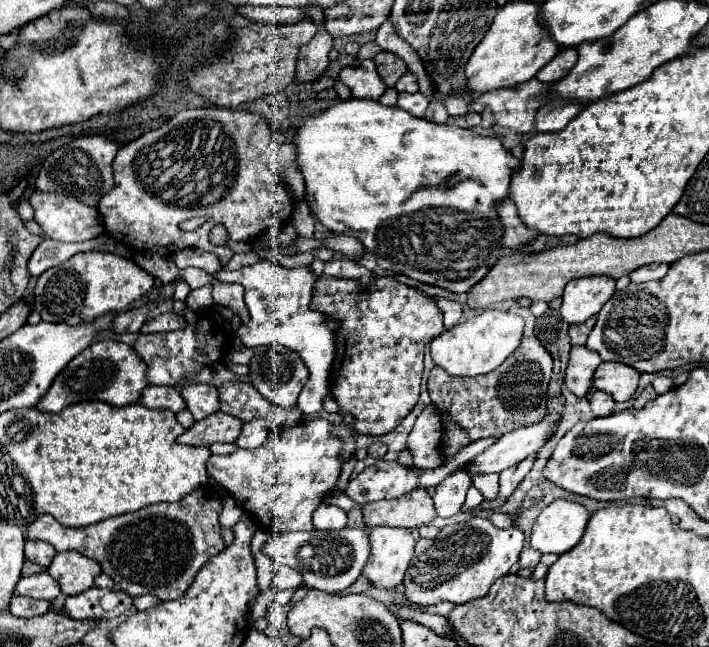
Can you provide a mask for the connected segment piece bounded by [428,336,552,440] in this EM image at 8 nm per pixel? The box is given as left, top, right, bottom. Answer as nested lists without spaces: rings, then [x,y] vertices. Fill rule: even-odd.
[[[534,336],[524,338],[514,354],[482,378],[454,378],[442,368],[434,366],[428,376],[428,392],[432,404],[448,412],[454,422],[458,422],[470,436],[470,440],[480,440],[488,436],[506,434],[514,428],[530,426],[540,422],[546,410],[546,386],[552,376],[552,356]]]

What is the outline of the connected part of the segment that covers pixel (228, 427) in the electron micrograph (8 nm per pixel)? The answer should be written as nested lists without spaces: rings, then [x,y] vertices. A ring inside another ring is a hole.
[[[216,412],[200,422],[194,422],[192,428],[188,428],[182,436],[178,436],[180,444],[188,446],[210,446],[214,442],[234,442],[240,436],[242,422],[238,418]]]

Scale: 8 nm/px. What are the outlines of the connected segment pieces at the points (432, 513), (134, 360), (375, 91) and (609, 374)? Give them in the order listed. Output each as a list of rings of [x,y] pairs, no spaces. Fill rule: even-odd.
[[[412,490],[402,498],[380,500],[362,506],[366,526],[400,526],[400,528],[418,528],[430,524],[436,518],[436,508],[426,490]]]
[[[100,340],[94,342],[92,346],[88,346],[82,354],[78,354],[52,382],[48,394],[36,404],[38,410],[46,410],[46,412],[60,412],[62,408],[76,404],[76,402],[84,402],[84,400],[100,400],[112,406],[128,406],[134,402],[140,402],[142,390],[148,386],[146,382],[146,364],[142,362],[142,358],[138,358],[138,354],[134,354],[134,348],[130,348],[124,342],[116,342],[116,340]]]
[[[362,60],[360,66],[346,66],[340,70],[340,82],[352,90],[354,98],[378,100],[386,86],[372,60]]]
[[[602,362],[594,374],[594,388],[610,394],[616,402],[626,402],[634,396],[638,378],[640,372],[626,364]]]

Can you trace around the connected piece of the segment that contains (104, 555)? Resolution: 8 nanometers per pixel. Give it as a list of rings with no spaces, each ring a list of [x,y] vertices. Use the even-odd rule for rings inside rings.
[[[200,486],[180,502],[152,504],[138,512],[114,516],[86,528],[64,528],[54,516],[44,514],[28,526],[26,536],[44,540],[58,552],[78,550],[100,562],[104,574],[128,594],[154,594],[160,600],[176,600],[190,588],[198,570],[224,550],[222,528],[218,524],[220,512],[222,498],[212,488]]]

